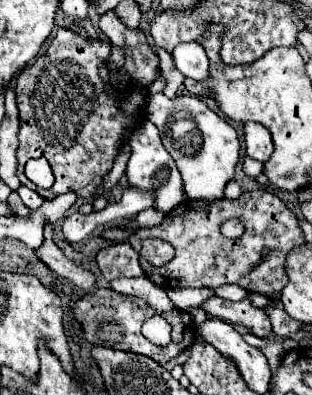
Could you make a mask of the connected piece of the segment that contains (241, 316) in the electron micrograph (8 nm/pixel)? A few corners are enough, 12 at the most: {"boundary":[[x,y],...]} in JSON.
{"boundary":[[212,296],[200,308],[214,318],[246,326],[270,338],[266,312],[246,296],[230,302]]}

